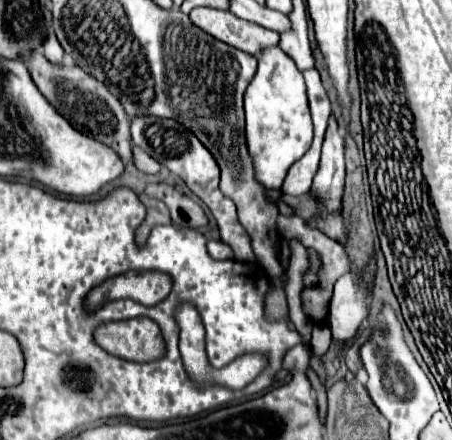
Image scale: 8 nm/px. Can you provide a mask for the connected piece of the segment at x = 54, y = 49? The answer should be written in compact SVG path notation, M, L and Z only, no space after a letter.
M50 31L46 41L44 41L44 57L54 61L54 65L62 65L62 57L64 57L64 51L56 39L56 35Z

